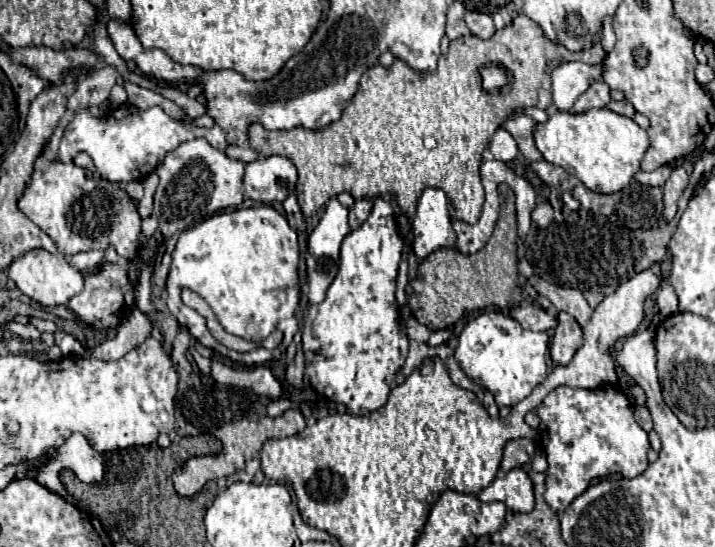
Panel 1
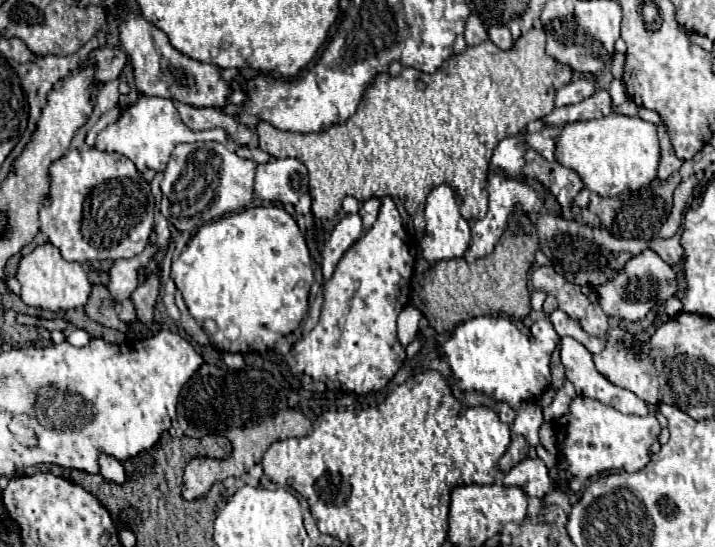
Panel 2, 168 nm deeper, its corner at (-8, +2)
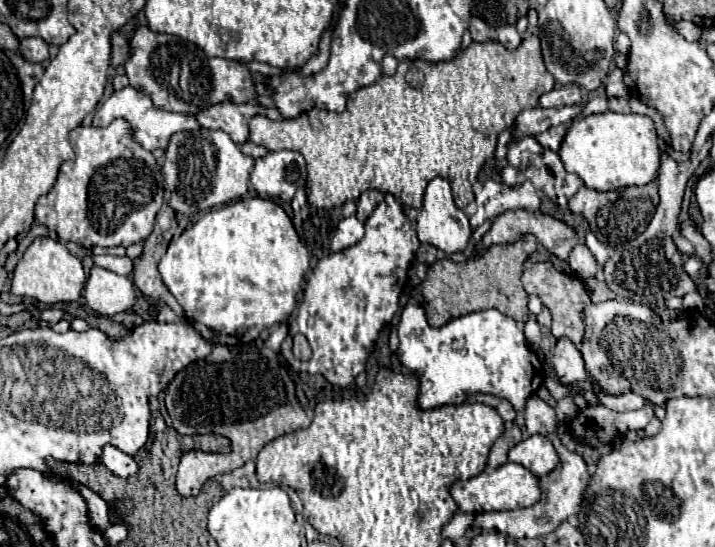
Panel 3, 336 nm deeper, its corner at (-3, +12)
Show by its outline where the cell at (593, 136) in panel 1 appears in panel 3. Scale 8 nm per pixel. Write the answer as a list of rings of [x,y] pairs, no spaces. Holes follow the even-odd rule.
[[[591,114],[571,122],[559,156],[567,172],[577,174],[587,188],[619,190],[657,180],[661,150],[653,120],[639,114]]]

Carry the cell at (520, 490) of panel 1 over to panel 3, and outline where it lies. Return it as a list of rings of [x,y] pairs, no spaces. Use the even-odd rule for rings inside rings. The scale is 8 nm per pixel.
[[[533,434],[509,450],[509,460],[529,468],[535,476],[545,476],[557,466],[557,452],[547,436]]]

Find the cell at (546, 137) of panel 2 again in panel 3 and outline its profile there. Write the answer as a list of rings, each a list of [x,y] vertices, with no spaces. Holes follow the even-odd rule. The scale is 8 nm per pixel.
[[[567,122],[567,124],[559,124],[559,126],[555,126],[555,128],[549,128],[549,130],[543,132],[543,134],[537,134],[535,140],[537,140],[541,146],[557,152],[559,146],[561,146],[563,136],[565,136],[565,132],[567,132],[567,128],[569,128],[569,122]]]

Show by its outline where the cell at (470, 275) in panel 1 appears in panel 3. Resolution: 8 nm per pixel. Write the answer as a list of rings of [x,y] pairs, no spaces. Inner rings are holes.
[[[527,234],[513,244],[491,246],[485,254],[459,264],[451,260],[437,260],[433,266],[429,266],[427,278],[421,284],[429,324],[437,328],[457,316],[465,316],[469,312],[479,312],[485,308],[497,308],[499,312],[505,312],[513,320],[525,324],[529,318],[529,310],[527,292],[521,286],[521,272],[525,260],[535,252],[535,246],[537,238]]]

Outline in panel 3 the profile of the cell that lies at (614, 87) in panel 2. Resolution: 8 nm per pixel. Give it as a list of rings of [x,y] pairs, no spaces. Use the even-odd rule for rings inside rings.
[[[593,98],[589,100],[579,116],[591,116],[591,114],[601,114],[607,110],[607,98]]]

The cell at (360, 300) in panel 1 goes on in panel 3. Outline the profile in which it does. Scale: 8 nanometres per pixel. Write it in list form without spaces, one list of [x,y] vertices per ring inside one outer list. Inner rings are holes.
[[[391,194],[375,208],[365,222],[365,236],[351,248],[329,254],[317,262],[304,289],[297,318],[289,326],[289,336],[281,346],[281,354],[299,368],[289,342],[297,332],[305,334],[313,356],[307,362],[309,374],[323,374],[335,386],[349,386],[365,368],[367,354],[373,350],[381,328],[391,322],[399,308],[399,294],[407,282],[407,270],[416,258],[419,240],[415,220],[403,212],[401,202]]]

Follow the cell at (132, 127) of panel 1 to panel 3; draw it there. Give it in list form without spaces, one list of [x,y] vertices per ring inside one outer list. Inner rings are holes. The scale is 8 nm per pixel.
[[[127,86],[123,90],[115,90],[111,94],[109,100],[103,102],[103,106],[95,112],[93,116],[93,124],[95,126],[109,126],[115,118],[125,118],[131,122],[135,140],[145,148],[145,150],[155,150],[155,148],[167,148],[169,138],[175,132],[181,130],[197,130],[199,122],[195,120],[195,116],[185,116],[185,114],[175,114],[175,112],[167,112],[167,110],[157,110],[153,106],[153,102],[149,100],[147,94],[143,94],[141,90],[135,90],[133,86]]]

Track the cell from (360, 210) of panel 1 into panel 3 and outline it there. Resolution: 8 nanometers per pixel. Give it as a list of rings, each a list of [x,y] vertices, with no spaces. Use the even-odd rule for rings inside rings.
[[[367,190],[367,192],[363,192],[363,194],[359,196],[359,200],[357,200],[357,218],[359,218],[361,222],[365,222],[367,216],[375,210],[375,206],[377,206],[383,198],[385,198],[385,196],[383,196],[383,192],[379,192],[379,190]]]

